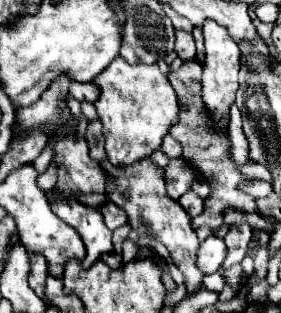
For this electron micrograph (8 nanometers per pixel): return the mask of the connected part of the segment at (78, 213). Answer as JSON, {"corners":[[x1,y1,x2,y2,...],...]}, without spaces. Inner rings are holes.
{"corners":[[50,192,50,206,56,212,58,218,62,218,66,224,70,224,82,238,86,246,86,258,82,262,84,269,90,268,100,254,114,252,112,246,112,232,106,228,100,212,96,208,88,208,74,198,60,198,58,192]]}

